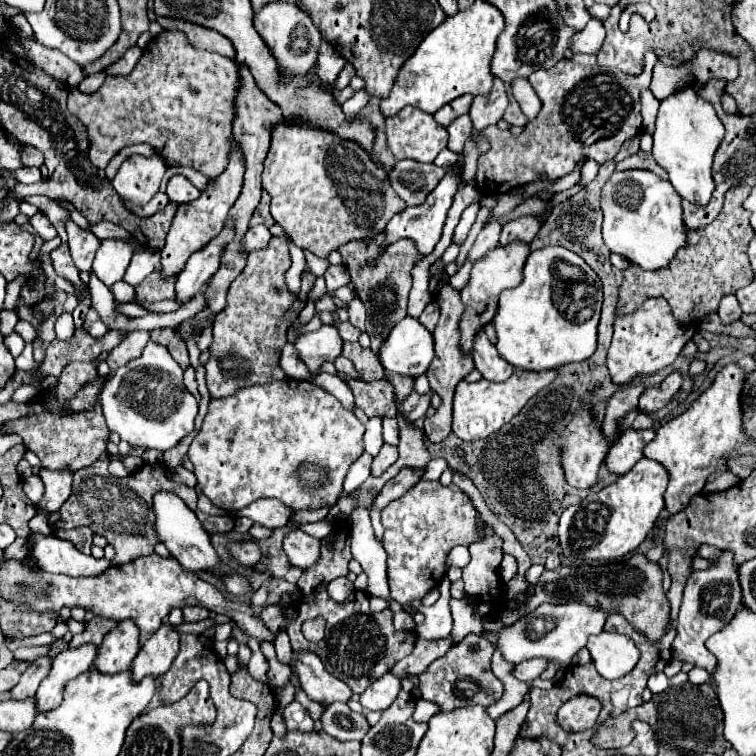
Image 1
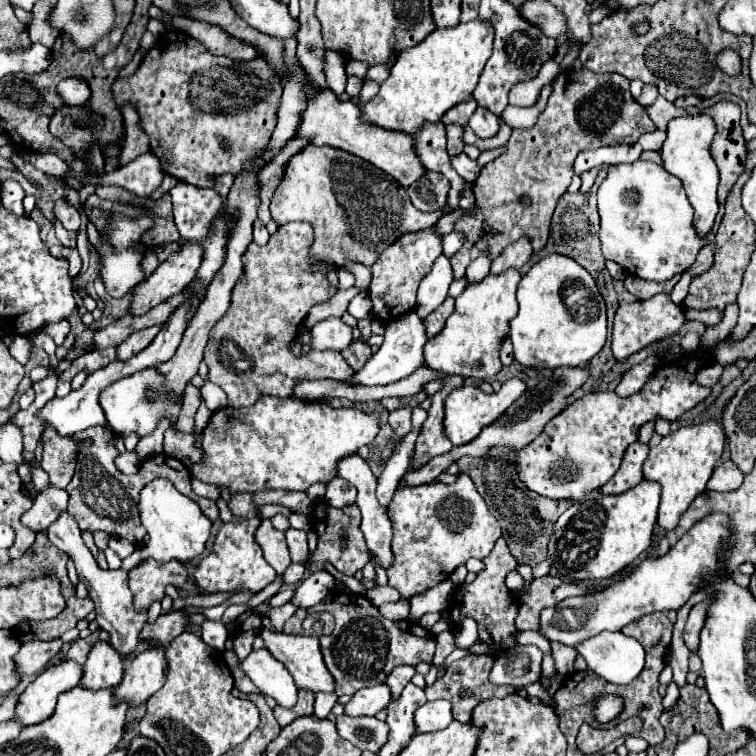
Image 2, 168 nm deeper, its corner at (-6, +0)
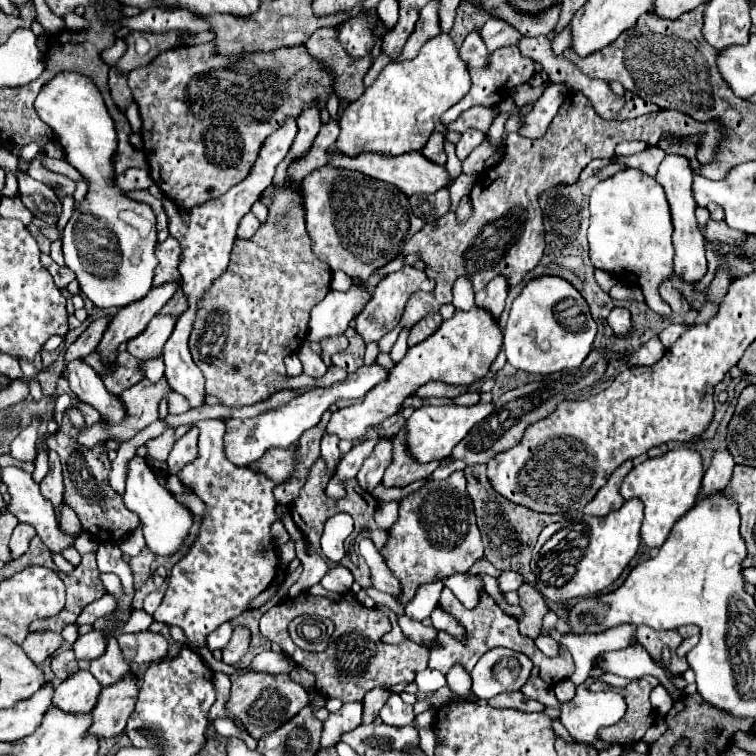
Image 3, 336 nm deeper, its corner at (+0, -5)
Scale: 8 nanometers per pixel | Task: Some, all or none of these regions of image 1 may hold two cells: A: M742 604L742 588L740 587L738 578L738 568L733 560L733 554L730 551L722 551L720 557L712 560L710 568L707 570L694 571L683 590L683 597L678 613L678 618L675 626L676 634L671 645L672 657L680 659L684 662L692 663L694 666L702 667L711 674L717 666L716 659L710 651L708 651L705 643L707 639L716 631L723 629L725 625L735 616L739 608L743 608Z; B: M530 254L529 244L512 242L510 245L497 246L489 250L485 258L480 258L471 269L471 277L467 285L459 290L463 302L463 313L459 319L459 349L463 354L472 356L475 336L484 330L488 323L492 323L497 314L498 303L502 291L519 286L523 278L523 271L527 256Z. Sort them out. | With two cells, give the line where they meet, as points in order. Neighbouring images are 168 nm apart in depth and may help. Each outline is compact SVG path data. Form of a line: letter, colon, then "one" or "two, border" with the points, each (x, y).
A: one
B: one

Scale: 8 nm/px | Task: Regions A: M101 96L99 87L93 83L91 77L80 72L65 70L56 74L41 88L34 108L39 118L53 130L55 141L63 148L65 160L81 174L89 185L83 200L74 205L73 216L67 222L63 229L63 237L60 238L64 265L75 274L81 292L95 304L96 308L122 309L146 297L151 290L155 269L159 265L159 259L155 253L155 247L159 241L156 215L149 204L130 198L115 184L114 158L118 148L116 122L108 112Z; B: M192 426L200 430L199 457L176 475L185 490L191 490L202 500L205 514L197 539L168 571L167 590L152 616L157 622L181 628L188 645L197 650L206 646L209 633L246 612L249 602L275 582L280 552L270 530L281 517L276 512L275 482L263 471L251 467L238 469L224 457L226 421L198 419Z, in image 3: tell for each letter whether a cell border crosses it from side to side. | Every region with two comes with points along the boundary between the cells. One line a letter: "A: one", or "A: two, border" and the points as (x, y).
A: one
B: one

